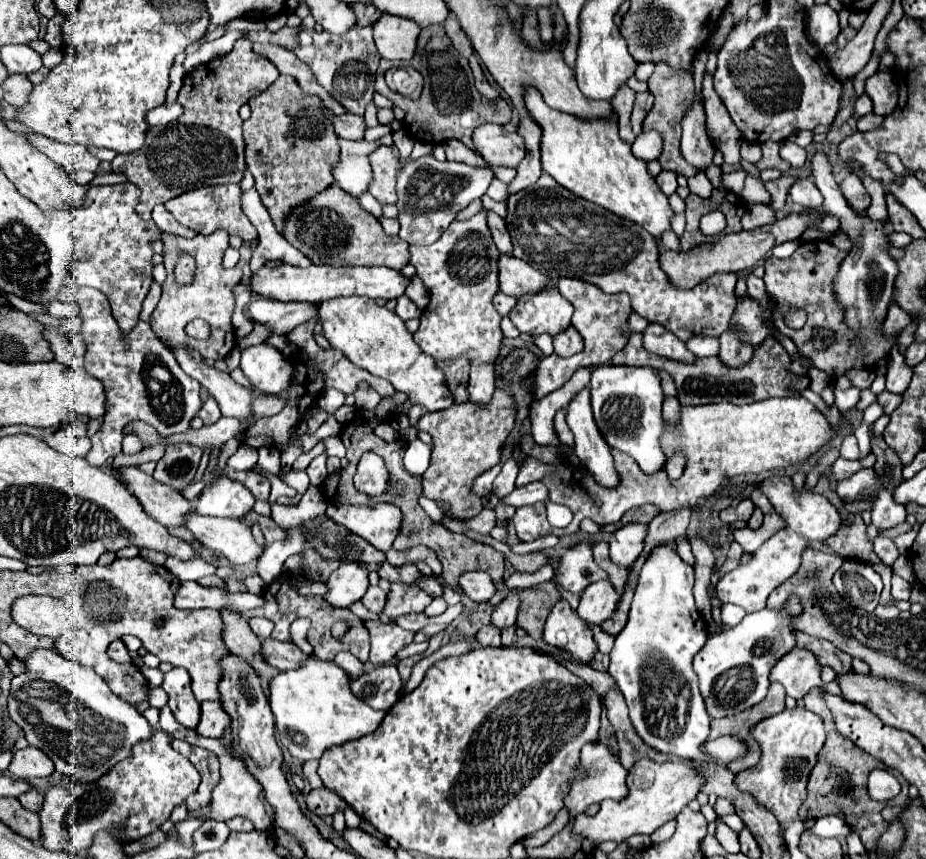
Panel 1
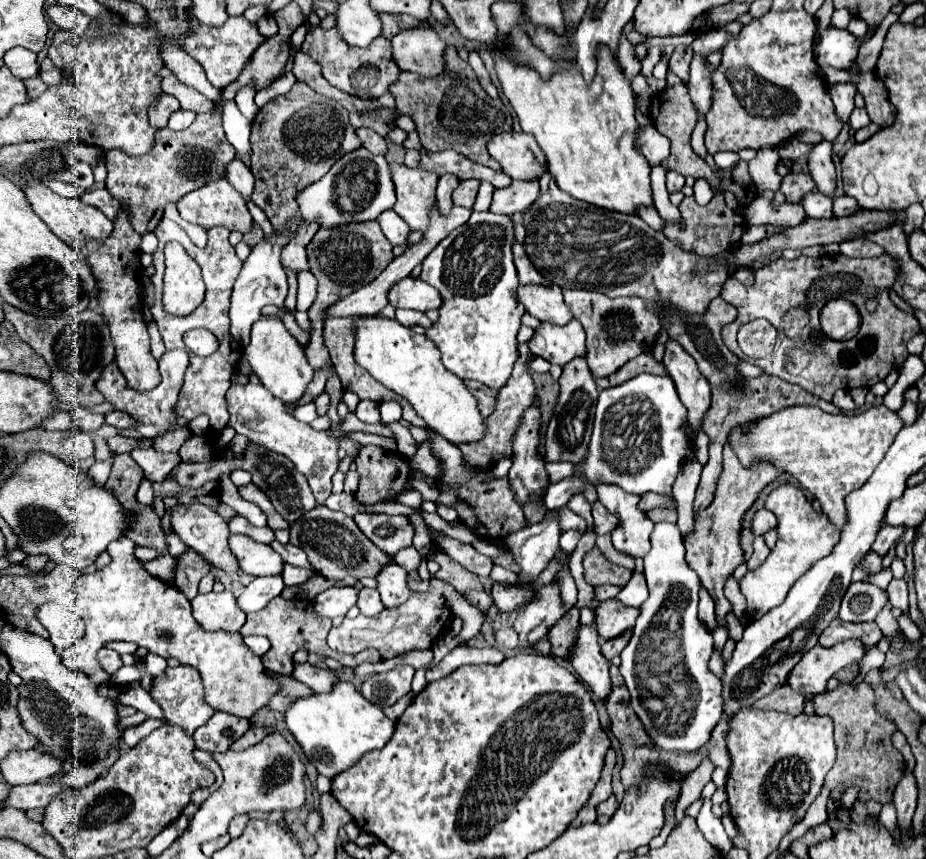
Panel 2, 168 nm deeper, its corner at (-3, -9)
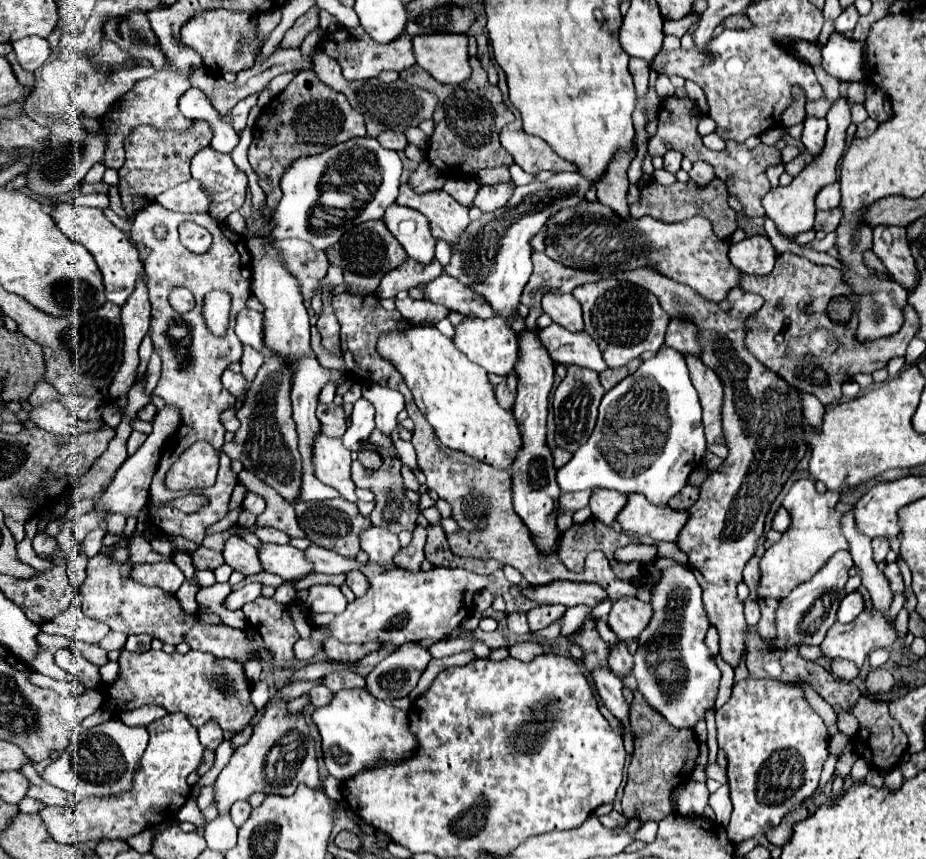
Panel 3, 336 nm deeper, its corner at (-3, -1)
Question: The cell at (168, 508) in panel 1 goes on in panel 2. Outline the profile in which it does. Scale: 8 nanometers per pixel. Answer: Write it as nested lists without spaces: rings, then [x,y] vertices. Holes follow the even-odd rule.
[[[177,504],[173,508],[173,514],[171,514],[171,524],[173,524],[173,530],[179,534],[179,538],[189,548],[199,552],[207,562],[225,570],[227,574],[237,574],[239,572],[239,562],[231,556],[231,548],[229,548],[231,532],[227,528],[227,522],[217,512],[213,512],[211,508],[207,508],[203,504],[189,504],[189,506]]]

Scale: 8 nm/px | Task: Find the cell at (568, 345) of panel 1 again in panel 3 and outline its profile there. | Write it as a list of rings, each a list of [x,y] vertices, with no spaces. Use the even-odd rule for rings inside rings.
[[[569,366],[567,376],[561,380],[561,384],[555,390],[553,396],[553,410],[555,410],[555,444],[563,450],[577,450],[587,442],[587,438],[593,432],[595,420],[597,420],[597,408],[603,398],[603,386],[597,378],[595,370],[589,368],[579,368],[579,366]]]

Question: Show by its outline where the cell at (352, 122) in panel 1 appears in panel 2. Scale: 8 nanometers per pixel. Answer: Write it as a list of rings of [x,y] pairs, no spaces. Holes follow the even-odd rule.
[[[359,128],[357,136],[361,138],[363,146],[373,152],[373,154],[385,154],[387,152],[387,140],[383,136],[379,136],[377,132],[371,132],[369,128]]]

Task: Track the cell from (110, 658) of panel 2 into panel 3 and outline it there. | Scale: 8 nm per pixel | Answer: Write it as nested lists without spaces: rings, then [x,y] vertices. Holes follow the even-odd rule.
[[[73,642],[73,644],[71,644],[71,650],[73,650],[75,654],[79,654],[79,656],[87,658],[89,662],[97,664],[97,666],[105,666],[105,664],[109,662],[107,652],[105,652],[105,650],[101,650],[99,646],[95,646],[95,644],[87,644],[87,642]]]

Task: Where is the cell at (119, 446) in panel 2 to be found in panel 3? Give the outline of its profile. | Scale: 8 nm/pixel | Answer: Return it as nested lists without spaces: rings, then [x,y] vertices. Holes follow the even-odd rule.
[[[49,402],[45,406],[39,406],[31,410],[31,420],[45,428],[47,432],[55,434],[83,434],[83,432],[95,432],[99,430],[105,422],[95,420],[95,422],[83,422],[77,416],[73,416],[65,406],[59,402]]]

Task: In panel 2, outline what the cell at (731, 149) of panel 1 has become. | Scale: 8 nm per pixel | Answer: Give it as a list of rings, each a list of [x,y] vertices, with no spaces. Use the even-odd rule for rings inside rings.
[[[765,148],[759,150],[759,154],[749,162],[749,174],[755,180],[759,190],[779,190],[781,176],[777,172],[779,164],[779,148]]]

